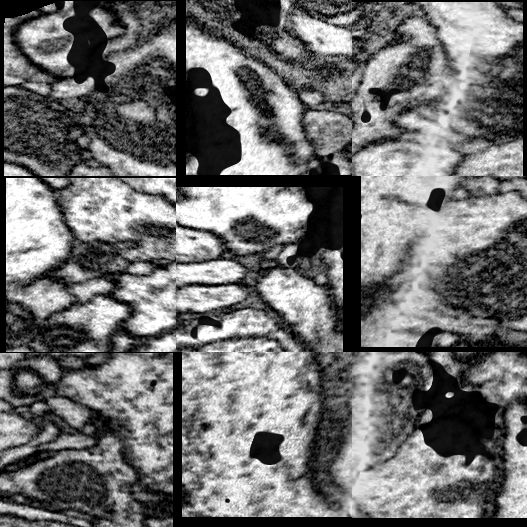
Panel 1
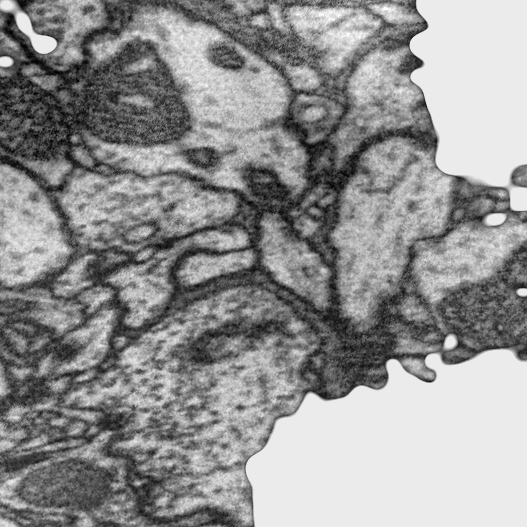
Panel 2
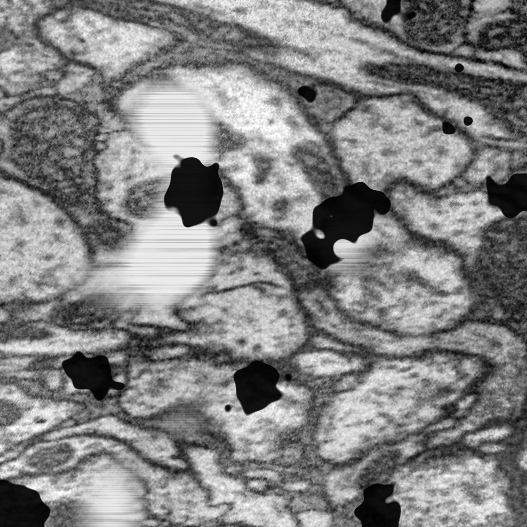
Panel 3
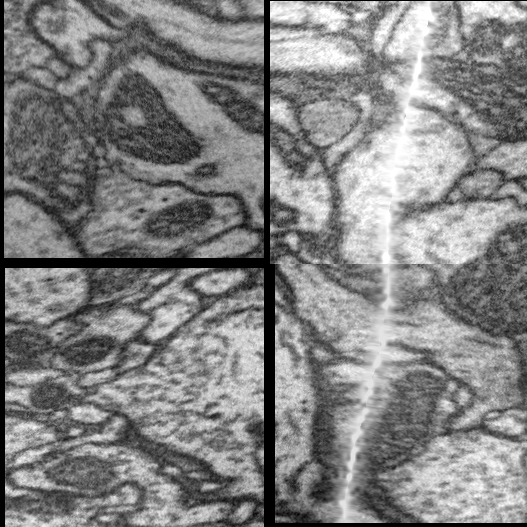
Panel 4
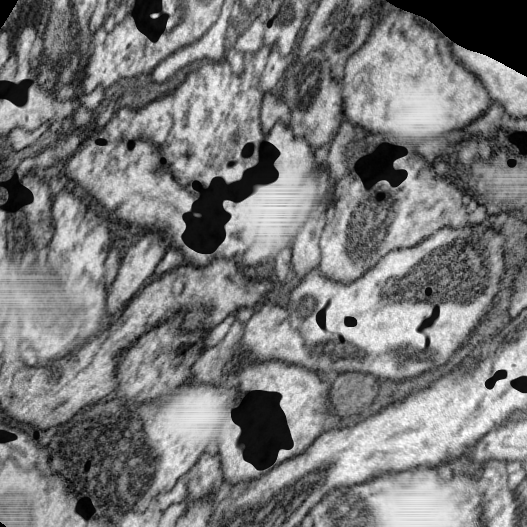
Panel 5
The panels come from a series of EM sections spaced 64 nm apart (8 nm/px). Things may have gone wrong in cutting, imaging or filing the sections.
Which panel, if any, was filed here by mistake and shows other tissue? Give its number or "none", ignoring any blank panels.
none

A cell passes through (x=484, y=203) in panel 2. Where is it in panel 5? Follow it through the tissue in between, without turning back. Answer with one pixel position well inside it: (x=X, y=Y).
(x=204, y=473)

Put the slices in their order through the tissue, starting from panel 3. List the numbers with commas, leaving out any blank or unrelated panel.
3, 5, 4, 1, 2

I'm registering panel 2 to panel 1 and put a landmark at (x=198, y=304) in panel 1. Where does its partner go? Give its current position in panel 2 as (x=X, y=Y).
(x=203, y=273)

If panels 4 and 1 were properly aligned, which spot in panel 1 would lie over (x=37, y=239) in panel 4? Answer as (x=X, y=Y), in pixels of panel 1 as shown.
(x=27, y=204)

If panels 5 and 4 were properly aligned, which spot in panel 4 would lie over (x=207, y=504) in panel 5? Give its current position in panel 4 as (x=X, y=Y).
(x=504, y=153)

